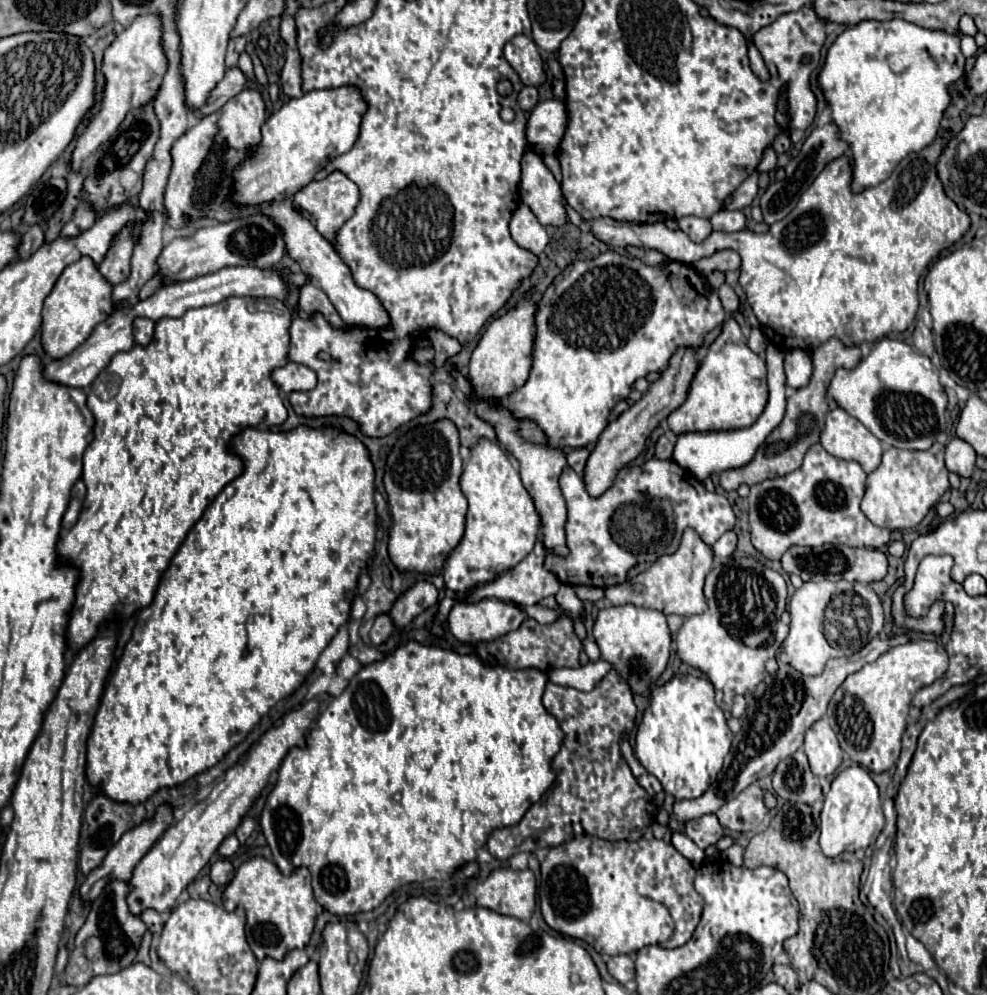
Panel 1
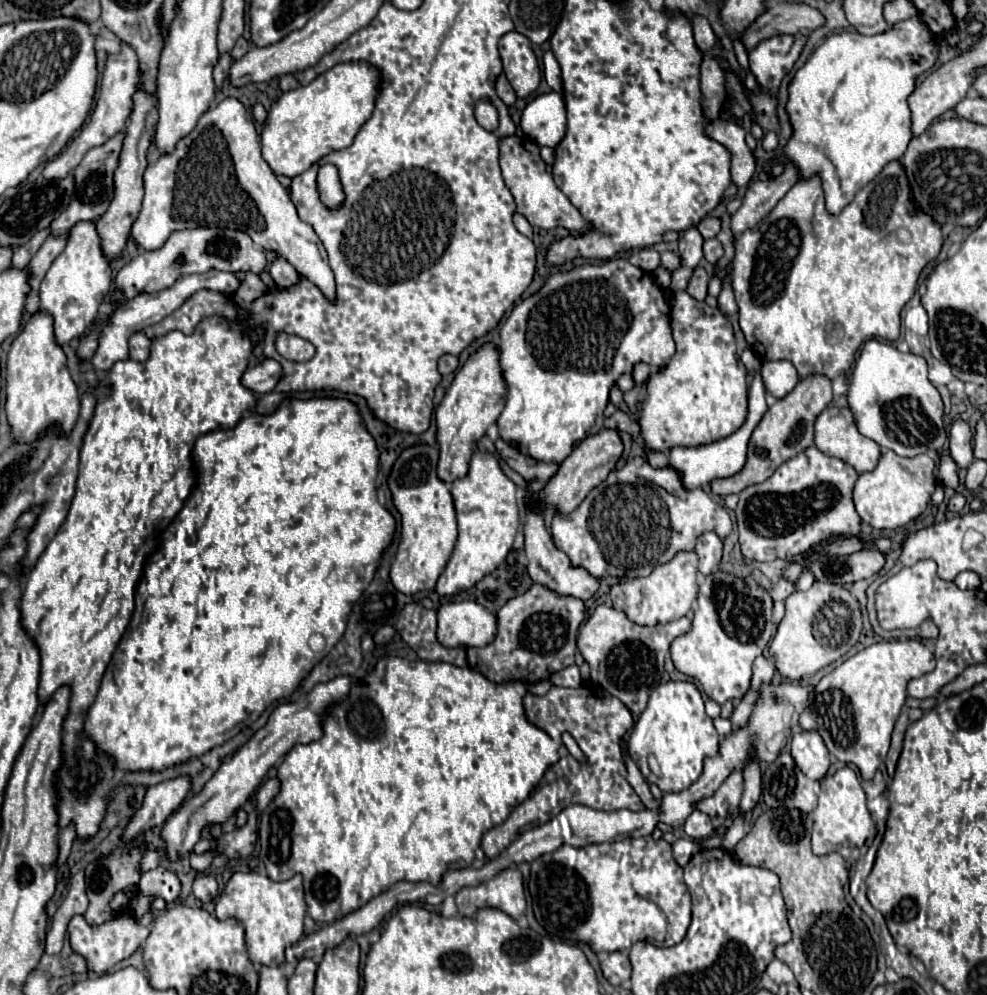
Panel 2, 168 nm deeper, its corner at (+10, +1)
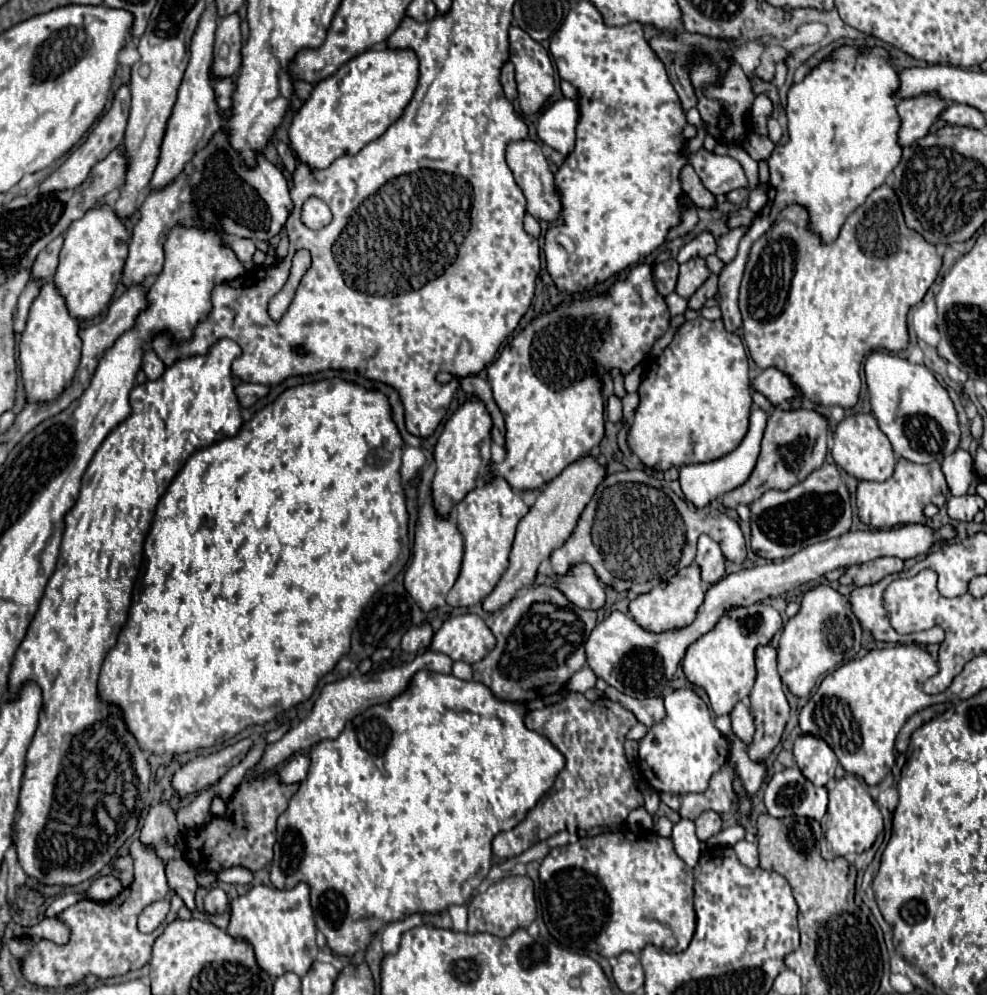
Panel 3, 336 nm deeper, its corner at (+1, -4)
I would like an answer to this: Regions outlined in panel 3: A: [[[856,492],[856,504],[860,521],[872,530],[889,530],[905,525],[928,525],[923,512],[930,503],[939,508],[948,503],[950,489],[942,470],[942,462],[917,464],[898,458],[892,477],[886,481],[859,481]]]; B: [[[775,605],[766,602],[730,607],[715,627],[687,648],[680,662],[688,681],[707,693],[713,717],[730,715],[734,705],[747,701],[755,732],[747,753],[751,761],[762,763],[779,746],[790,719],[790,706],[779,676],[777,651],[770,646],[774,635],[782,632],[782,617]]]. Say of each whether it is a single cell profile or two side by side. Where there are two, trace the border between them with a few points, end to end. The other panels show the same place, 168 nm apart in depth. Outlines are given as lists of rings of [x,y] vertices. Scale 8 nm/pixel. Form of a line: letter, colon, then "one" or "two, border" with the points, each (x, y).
A: one
B: two, border (769, 646), (761, 645), (755, 651), (755, 679), (747, 700)

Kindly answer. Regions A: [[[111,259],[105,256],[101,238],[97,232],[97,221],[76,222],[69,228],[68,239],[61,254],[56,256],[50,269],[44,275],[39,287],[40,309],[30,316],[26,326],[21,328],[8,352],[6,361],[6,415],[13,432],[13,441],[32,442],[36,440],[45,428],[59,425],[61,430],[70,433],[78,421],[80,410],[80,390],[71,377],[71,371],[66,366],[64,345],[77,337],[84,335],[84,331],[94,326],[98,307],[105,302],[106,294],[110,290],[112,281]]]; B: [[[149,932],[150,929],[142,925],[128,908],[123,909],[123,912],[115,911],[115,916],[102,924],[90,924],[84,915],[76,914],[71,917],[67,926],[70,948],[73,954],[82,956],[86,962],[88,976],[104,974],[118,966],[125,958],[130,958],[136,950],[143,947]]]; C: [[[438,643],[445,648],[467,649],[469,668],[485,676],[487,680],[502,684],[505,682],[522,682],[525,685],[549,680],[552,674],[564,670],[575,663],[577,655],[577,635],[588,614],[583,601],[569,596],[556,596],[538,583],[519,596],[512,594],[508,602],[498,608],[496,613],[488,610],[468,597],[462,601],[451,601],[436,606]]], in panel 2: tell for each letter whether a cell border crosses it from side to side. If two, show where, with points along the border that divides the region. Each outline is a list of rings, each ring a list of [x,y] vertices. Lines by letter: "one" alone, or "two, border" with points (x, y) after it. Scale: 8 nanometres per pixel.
A: two, border (39, 309), (45, 311), (52, 318), (55, 339), (63, 346)
B: one
C: two, border (495, 613), (496, 631), (493, 639), (485, 645), (470, 646), (467, 649)

